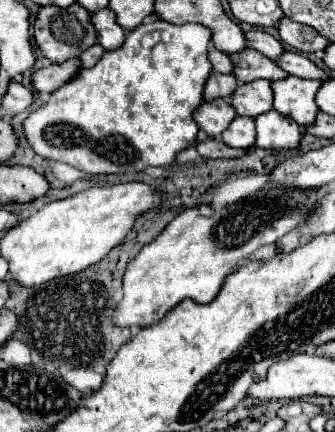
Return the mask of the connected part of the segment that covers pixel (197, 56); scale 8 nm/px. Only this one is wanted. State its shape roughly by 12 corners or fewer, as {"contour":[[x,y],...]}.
{"contour":[[155,20],[23,122],[91,176],[195,144],[211,30]]}

